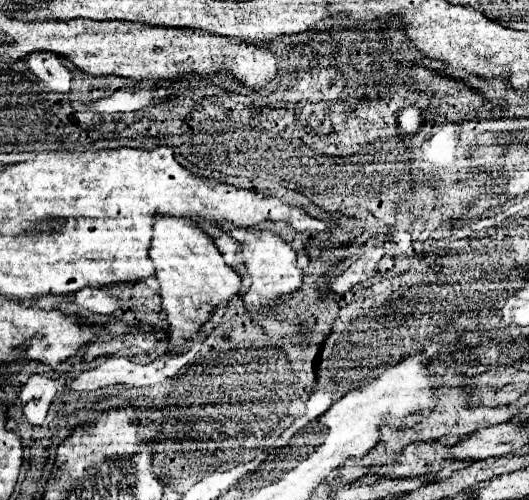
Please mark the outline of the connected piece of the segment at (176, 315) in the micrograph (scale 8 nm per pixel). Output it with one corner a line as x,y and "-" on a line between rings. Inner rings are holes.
156,216
150,260
156,266
154,278
160,284
160,300
168,320
168,334
174,340
190,338
218,308
220,302
240,292
240,276
226,266
214,240
190,218

